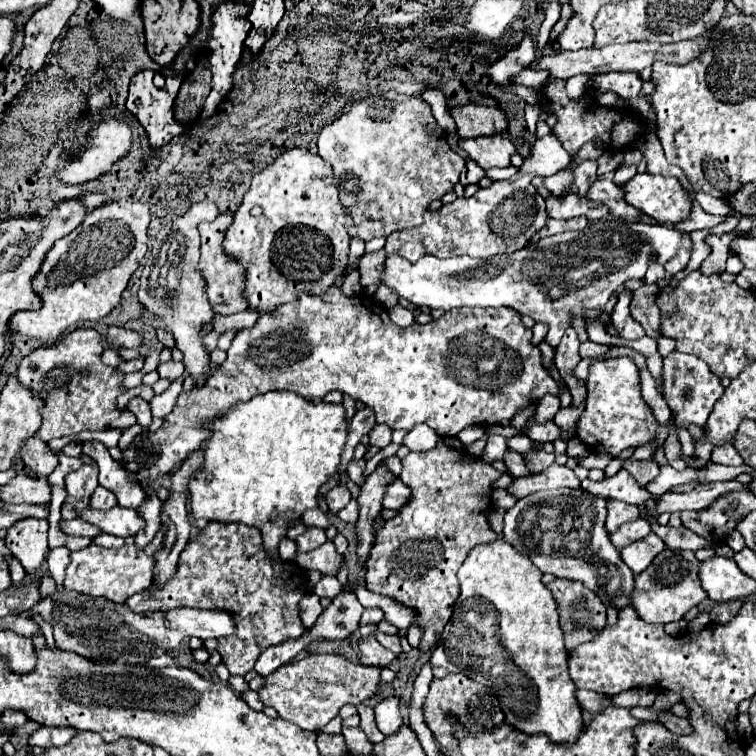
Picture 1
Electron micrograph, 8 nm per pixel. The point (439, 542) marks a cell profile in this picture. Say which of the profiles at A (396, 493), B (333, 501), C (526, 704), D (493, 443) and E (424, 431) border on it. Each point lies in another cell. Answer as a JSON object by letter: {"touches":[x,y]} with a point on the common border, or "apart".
{"A":{"touches":[409,488]},"B":"apart","C":{"touches":[459,582]},"D":{"touches":[485,461]},"E":{"touches":[426,450]}}

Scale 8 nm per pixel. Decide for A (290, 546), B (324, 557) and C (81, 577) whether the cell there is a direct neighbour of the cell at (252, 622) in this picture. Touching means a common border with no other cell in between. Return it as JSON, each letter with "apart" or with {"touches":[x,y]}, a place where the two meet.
{"A":{"touches":[286,561]},"B":{"touches":[300,566]},"C":{"touches":[138,592]}}

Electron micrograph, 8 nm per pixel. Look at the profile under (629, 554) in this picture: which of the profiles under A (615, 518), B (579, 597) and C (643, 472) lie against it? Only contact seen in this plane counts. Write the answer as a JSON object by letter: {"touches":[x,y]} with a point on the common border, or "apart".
{"A":"apart","B":"apart","C":"apart"}

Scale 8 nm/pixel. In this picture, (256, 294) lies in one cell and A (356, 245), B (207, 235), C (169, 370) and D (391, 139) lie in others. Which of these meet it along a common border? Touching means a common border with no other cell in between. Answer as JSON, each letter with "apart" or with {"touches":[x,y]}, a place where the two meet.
{"A":{"touches":[348,249]},"B":{"touches":[235,261]},"C":"apart","D":{"touches":[333,183]}}

